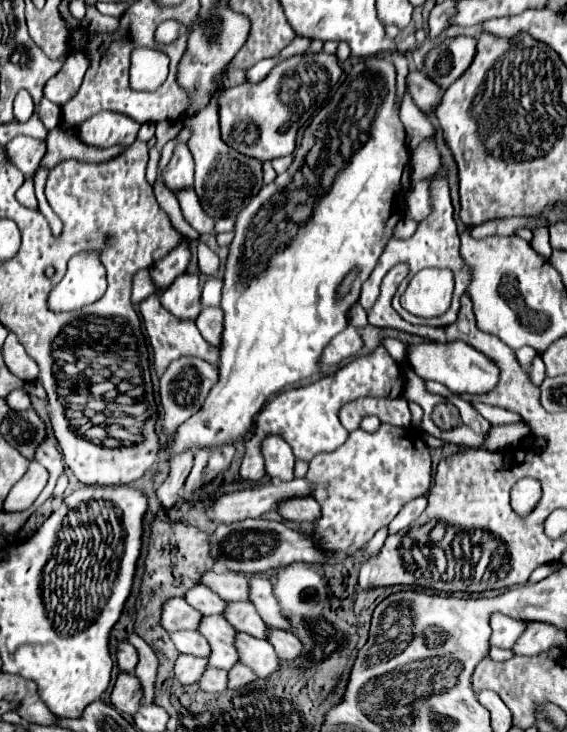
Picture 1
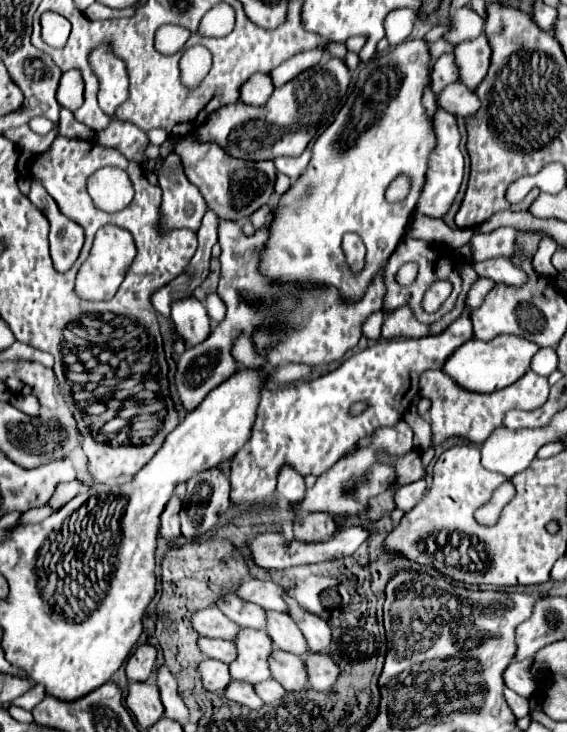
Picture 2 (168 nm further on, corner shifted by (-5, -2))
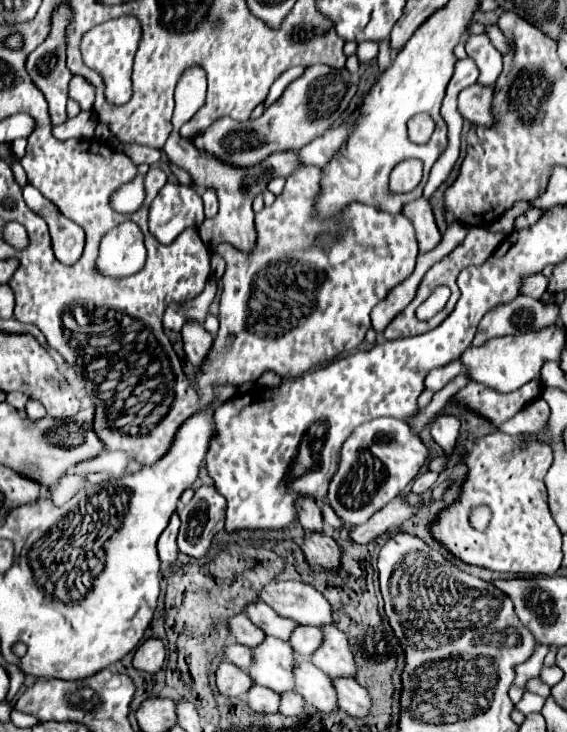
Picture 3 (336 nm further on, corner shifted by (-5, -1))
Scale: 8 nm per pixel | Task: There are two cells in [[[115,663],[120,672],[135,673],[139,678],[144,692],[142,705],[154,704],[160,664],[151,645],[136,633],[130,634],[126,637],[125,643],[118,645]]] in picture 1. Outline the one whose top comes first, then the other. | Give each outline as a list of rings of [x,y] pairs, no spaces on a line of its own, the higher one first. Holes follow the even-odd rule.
[[[136,633],[128,635],[126,641],[134,645],[139,655],[139,663],[134,673],[139,678],[143,688],[142,705],[154,704],[158,667],[160,666],[158,656],[151,645],[147,644],[147,641],[140,638]]]
[[[128,641],[118,645],[115,663],[118,665],[120,672],[134,673],[139,663],[139,655],[134,645],[131,645]]]

